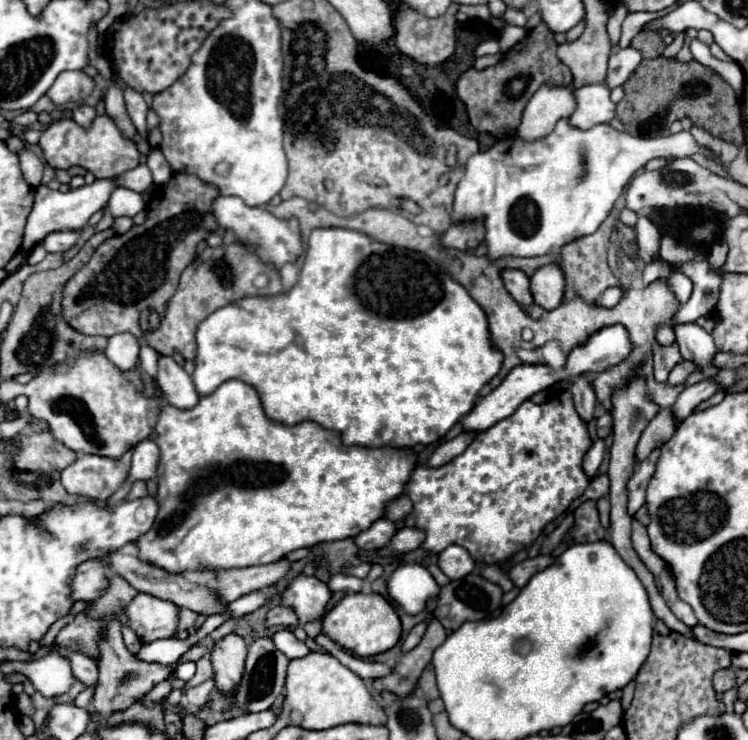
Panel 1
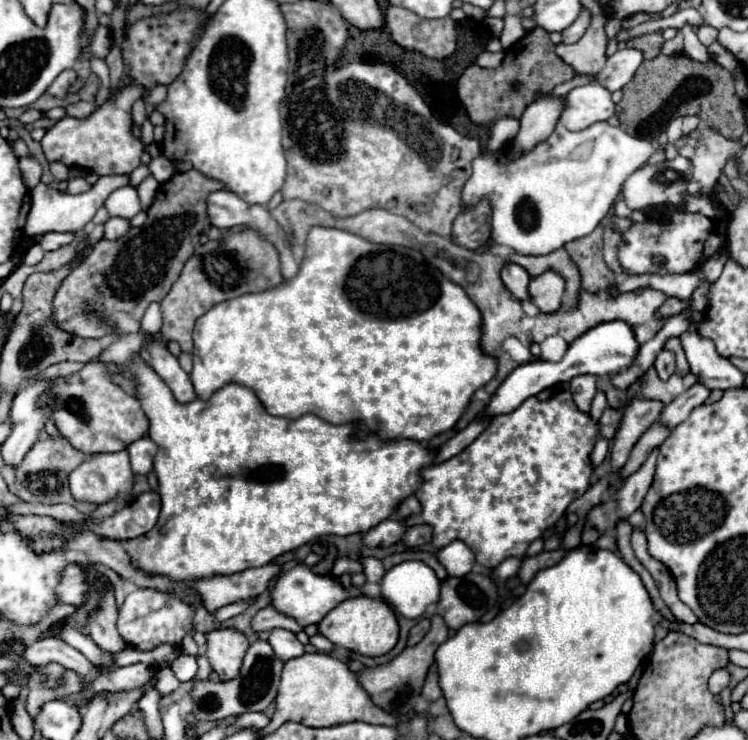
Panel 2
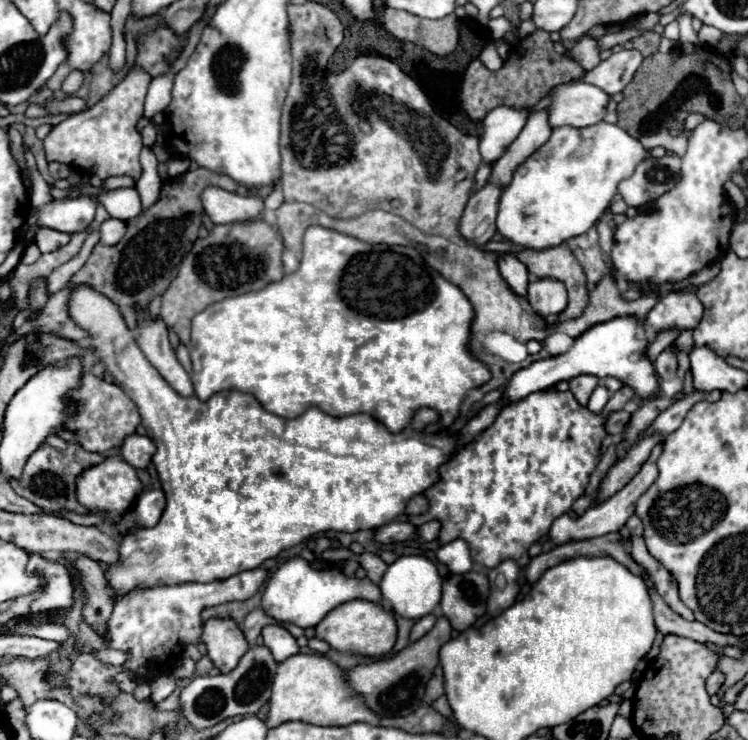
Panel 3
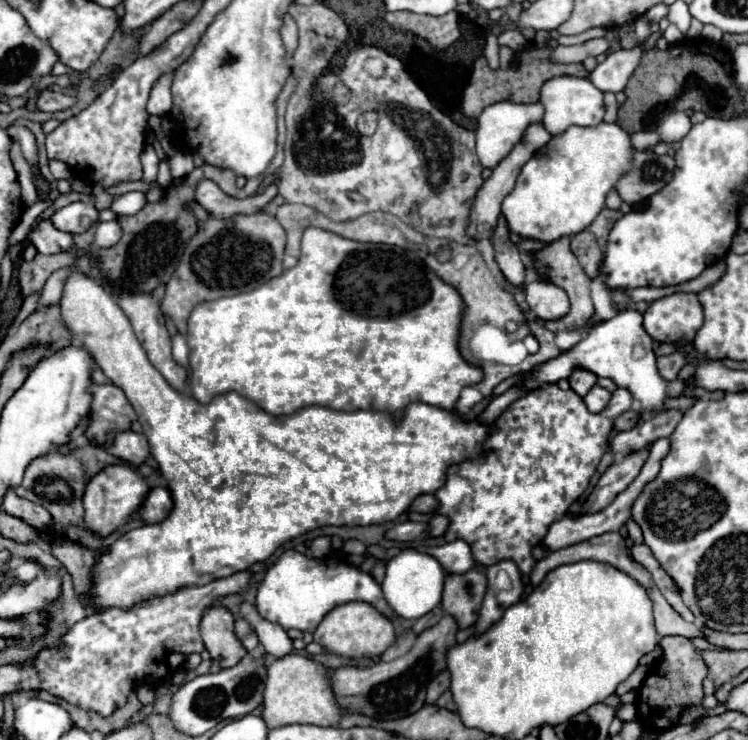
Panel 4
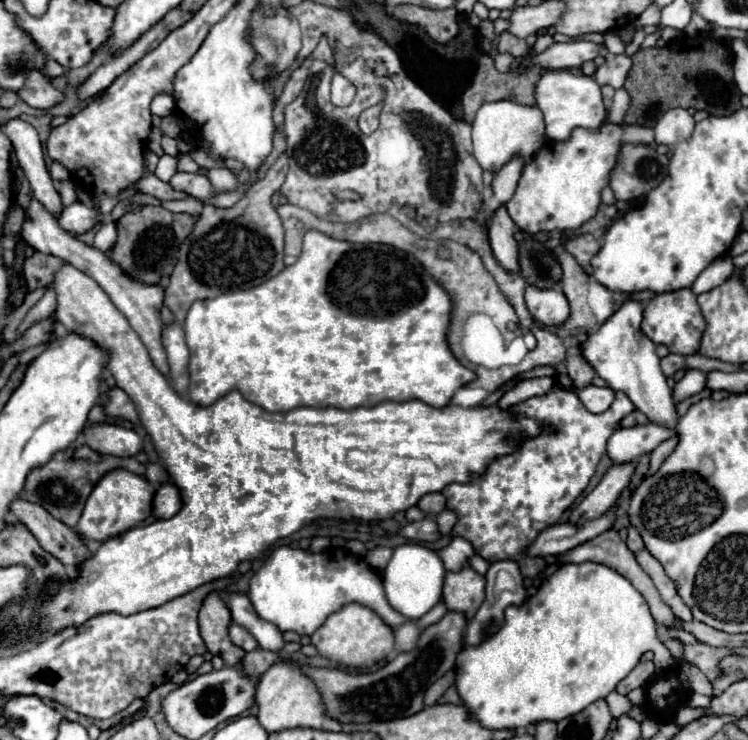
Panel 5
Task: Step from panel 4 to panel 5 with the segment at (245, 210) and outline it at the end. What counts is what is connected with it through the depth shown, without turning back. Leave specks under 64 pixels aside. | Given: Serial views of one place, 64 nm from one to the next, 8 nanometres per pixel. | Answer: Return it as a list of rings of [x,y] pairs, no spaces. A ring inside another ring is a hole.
[[[176,172],[172,176],[172,182],[174,190],[182,190],[182,192],[188,192],[190,196],[198,198],[198,200],[208,200],[214,196],[214,188],[210,184],[210,180],[206,176],[200,176],[200,174],[184,174],[184,172]]]

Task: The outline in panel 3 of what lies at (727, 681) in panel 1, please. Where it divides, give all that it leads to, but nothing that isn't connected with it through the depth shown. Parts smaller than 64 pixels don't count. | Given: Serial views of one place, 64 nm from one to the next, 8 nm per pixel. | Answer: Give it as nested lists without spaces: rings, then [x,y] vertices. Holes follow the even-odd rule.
[[[714,670],[714,672],[708,676],[706,688],[708,688],[708,692],[710,692],[710,694],[716,694],[716,692],[722,688],[722,684],[724,684],[724,674],[722,674],[722,672],[718,672],[718,670]]]

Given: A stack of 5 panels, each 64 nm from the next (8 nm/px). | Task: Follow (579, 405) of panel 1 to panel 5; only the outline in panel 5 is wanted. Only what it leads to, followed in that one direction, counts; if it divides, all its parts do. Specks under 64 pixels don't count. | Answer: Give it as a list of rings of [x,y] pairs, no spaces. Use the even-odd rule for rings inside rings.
[[[580,342],[572,344],[568,348],[568,356],[566,356],[566,372],[574,384],[574,388],[584,388],[592,384],[592,378],[596,376],[596,372],[592,370],[592,366],[580,356]]]

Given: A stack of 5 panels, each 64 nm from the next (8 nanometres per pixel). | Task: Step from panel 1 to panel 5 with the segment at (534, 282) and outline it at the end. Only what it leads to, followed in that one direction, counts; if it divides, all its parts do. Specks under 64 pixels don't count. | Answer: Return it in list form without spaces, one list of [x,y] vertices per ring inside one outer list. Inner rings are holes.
[[[526,288],[526,306],[534,320],[538,320],[544,326],[556,326],[562,324],[570,316],[570,304],[560,290],[552,288]]]

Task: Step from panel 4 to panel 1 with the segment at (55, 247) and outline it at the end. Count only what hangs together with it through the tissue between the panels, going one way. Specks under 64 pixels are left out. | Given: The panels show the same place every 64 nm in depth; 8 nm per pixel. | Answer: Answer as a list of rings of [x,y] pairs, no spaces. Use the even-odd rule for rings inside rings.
[[[62,230],[62,232],[48,234],[42,246],[46,248],[46,252],[62,254],[62,252],[68,252],[72,246],[76,246],[78,240],[80,240],[80,230]]]

